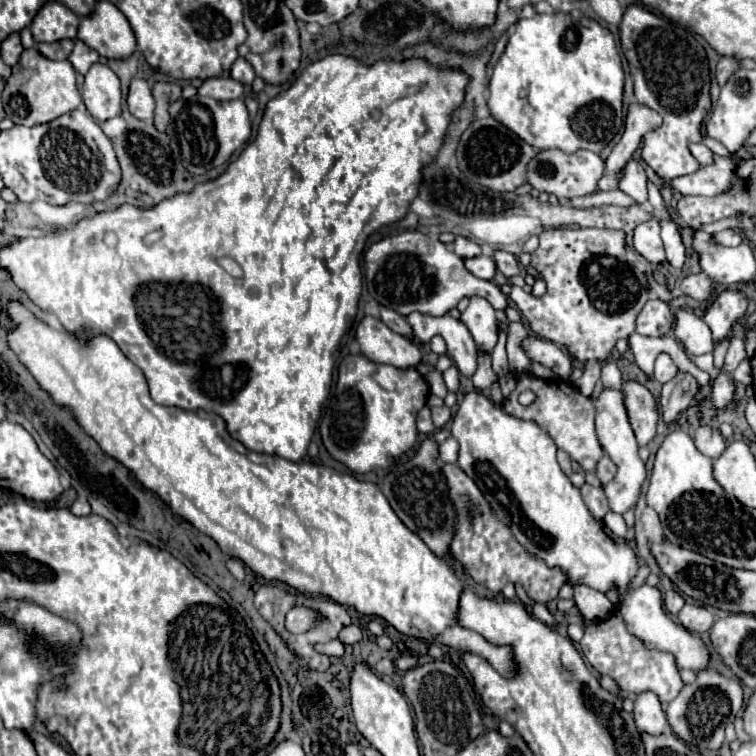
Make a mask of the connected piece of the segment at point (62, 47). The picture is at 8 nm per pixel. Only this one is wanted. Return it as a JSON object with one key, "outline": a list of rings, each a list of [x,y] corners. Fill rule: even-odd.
{"outline":[[[58,40],[54,44],[38,44],[38,50],[50,60],[66,60],[68,54],[72,52],[72,46],[74,46],[72,40]]]}

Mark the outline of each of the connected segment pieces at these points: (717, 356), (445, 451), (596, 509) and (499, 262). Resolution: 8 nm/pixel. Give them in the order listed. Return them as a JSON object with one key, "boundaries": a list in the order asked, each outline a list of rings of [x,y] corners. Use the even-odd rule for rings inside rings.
{"boundaries":[[[[724,339],[722,342],[717,344],[713,351],[714,366],[716,368],[721,368],[724,363],[724,358],[726,352],[728,351],[728,346],[730,345],[731,339]]],[[[448,436],[440,444],[440,460],[442,462],[450,462],[450,464],[454,464],[458,460],[458,442],[452,436]]],[[[584,484],[584,486],[580,488],[580,494],[582,494],[582,500],[584,500],[584,504],[588,506],[590,514],[592,514],[596,520],[602,520],[602,518],[606,516],[606,512],[610,510],[610,508],[608,508],[608,500],[606,500],[606,496],[604,496],[604,490]]],[[[496,250],[494,262],[496,262],[496,268],[498,268],[506,278],[518,276],[520,270],[522,270],[522,266],[520,266],[520,262],[514,258],[514,254],[508,254],[508,252],[504,252],[504,250]]]]}

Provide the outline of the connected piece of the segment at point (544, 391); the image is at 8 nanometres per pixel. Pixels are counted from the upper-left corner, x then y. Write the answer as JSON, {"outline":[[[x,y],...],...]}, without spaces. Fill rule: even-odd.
{"outline":[[[524,372],[518,376],[516,390],[504,402],[504,410],[516,418],[534,420],[542,430],[546,430],[552,436],[554,444],[560,450],[570,454],[570,458],[582,466],[582,470],[596,472],[598,460],[604,456],[604,450],[602,450],[596,432],[594,432],[594,400],[592,398],[572,394],[570,388],[568,390],[562,388],[556,380],[544,380],[544,378],[536,378],[532,374]],[[524,390],[532,390],[536,394],[536,400],[530,406],[522,406],[518,402],[520,392],[524,392]]]}

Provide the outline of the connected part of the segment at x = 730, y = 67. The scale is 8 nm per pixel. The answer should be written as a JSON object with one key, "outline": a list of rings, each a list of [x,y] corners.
{"outline":[[[720,58],[718,68],[716,68],[716,82],[722,86],[726,84],[726,80],[738,70],[738,60],[736,58]]]}

